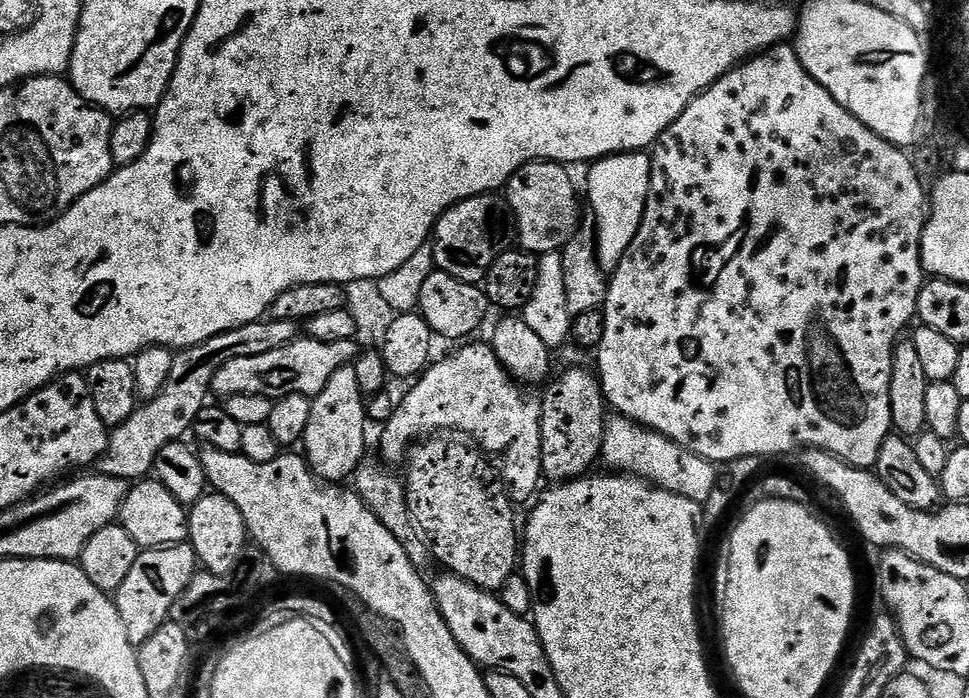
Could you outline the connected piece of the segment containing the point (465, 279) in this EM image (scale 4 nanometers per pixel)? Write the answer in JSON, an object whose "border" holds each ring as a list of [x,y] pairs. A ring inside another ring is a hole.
{"border":[[[485,194],[466,198],[454,206],[450,206],[436,219],[436,226],[430,233],[430,247],[435,267],[448,276],[453,276],[455,280],[462,281],[463,284],[483,285],[490,266],[496,261],[498,247],[496,248],[495,242],[492,241],[492,211],[495,210],[496,204],[492,199],[491,195]]]}

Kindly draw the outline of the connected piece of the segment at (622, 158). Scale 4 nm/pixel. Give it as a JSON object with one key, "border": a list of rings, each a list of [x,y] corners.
{"border":[[[643,151],[617,153],[595,161],[589,167],[590,172],[586,178],[586,200],[594,226],[592,247],[596,251],[596,264],[604,274],[616,271],[618,262],[625,256],[630,242],[640,229],[651,169],[651,157]]]}

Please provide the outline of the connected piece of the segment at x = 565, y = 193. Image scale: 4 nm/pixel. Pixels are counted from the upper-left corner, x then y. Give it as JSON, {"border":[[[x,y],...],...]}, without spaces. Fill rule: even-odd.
{"border":[[[537,162],[528,164],[508,179],[508,208],[512,211],[512,228],[520,243],[517,244],[519,251],[539,258],[548,252],[561,251],[573,239],[580,212],[576,209],[576,188],[564,172],[567,171],[561,165]]]}

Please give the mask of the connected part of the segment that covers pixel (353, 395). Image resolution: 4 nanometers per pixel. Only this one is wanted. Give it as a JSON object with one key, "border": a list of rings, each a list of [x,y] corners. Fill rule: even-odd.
{"border":[[[345,366],[336,371],[326,386],[311,401],[312,409],[304,431],[302,452],[306,463],[321,481],[351,477],[364,459],[366,402],[356,385],[355,370]]]}

